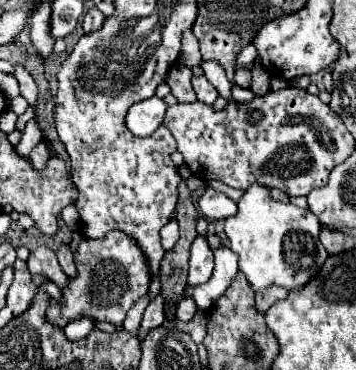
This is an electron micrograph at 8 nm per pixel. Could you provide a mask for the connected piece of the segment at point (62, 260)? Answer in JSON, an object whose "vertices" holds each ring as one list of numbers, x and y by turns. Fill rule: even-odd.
{"vertices":[[61,245,61,247,59,247,57,259,59,259,59,265,61,265,61,269,65,271,65,275,69,275,71,279,75,279,75,277,77,277,77,269,75,269,73,255,71,255,71,251,69,251,67,245]]}

